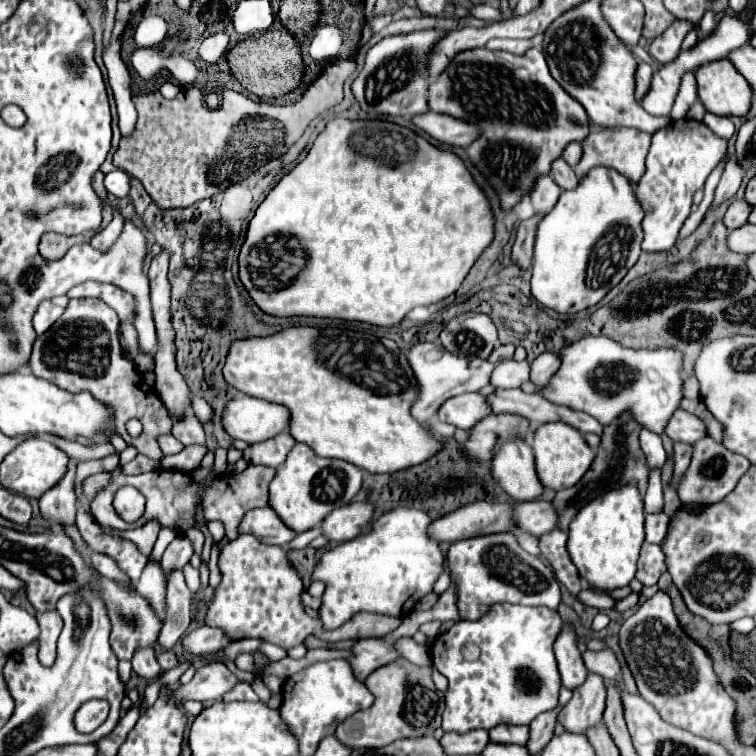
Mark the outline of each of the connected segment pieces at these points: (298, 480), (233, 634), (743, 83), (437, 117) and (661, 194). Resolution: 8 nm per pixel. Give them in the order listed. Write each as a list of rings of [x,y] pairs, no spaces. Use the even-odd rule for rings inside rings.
[[[295,444],[269,484],[269,506],[297,534],[319,526],[327,514],[345,506],[361,488],[361,470],[349,462],[319,458],[307,444]]]
[[[243,534],[221,546],[219,570],[221,582],[205,614],[207,626],[221,628],[231,640],[259,638],[285,650],[299,646],[309,634],[323,636],[319,618],[311,618],[303,608],[303,580],[289,562],[285,548],[269,546],[251,534]]]
[[[715,60],[695,70],[697,94],[705,110],[719,116],[745,116],[751,108],[751,86],[729,60]]]
[[[425,112],[413,118],[413,124],[423,128],[437,142],[451,146],[469,146],[473,138],[479,138],[477,126],[469,126],[469,122],[461,122],[461,118],[449,118],[449,114]]]
[[[673,120],[669,126],[653,134],[647,156],[647,172],[635,186],[637,198],[649,210],[643,220],[645,240],[641,248],[645,252],[663,252],[677,242],[679,230],[691,212],[695,190],[703,188],[707,176],[725,158],[725,154],[727,140],[719,138],[713,130],[697,120]]]

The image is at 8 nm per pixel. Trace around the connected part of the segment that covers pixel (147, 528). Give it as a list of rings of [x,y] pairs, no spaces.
[[[149,522],[145,526],[139,526],[135,530],[125,530],[125,532],[119,532],[119,530],[113,530],[113,528],[103,528],[105,532],[111,532],[111,534],[117,534],[117,536],[123,536],[131,542],[137,544],[137,548],[147,556],[151,550],[153,550],[153,544],[157,540],[157,534],[161,530],[161,526],[157,526],[157,522]]]

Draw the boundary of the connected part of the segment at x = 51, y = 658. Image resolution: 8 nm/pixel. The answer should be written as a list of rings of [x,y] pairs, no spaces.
[[[53,610],[53,612],[37,614],[37,622],[41,626],[39,660],[45,666],[51,666],[55,662],[55,644],[57,644],[57,638],[59,638],[61,630],[63,630],[63,618]]]

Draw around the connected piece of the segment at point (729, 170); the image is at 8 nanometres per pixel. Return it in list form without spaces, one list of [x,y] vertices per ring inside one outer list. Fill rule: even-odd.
[[[733,158],[733,160],[729,160],[729,162],[725,164],[725,170],[723,170],[721,182],[719,182],[717,190],[715,190],[713,206],[717,206],[717,204],[721,204],[721,202],[729,200],[729,198],[737,192],[737,188],[741,186],[743,174],[745,174],[745,170],[741,170],[741,164],[739,164],[735,158]]]

